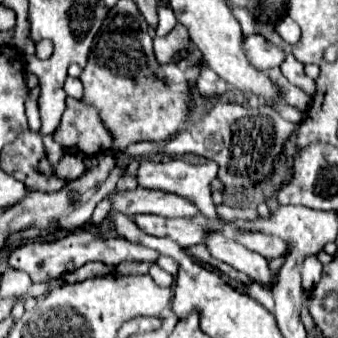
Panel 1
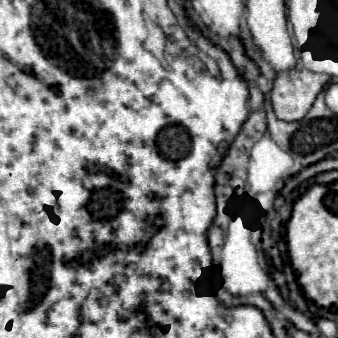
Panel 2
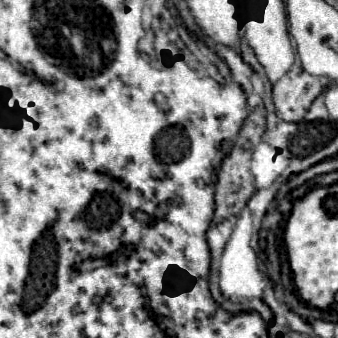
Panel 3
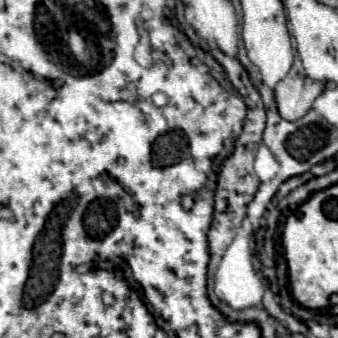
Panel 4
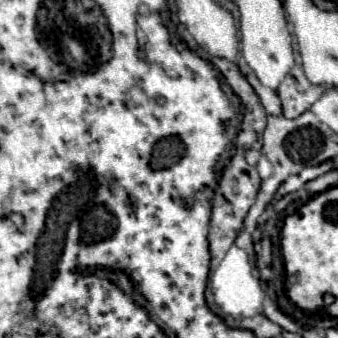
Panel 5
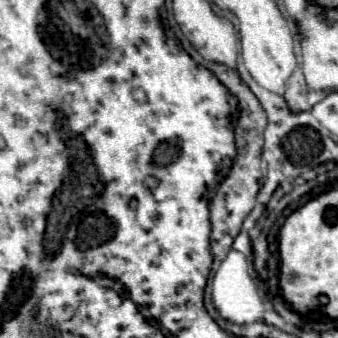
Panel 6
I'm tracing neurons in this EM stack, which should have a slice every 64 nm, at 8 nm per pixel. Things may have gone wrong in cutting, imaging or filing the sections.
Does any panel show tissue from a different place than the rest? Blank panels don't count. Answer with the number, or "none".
1

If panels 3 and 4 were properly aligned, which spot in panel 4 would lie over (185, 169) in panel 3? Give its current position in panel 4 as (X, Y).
(185, 169)

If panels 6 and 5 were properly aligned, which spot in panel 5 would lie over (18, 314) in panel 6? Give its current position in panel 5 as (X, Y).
(18, 314)

